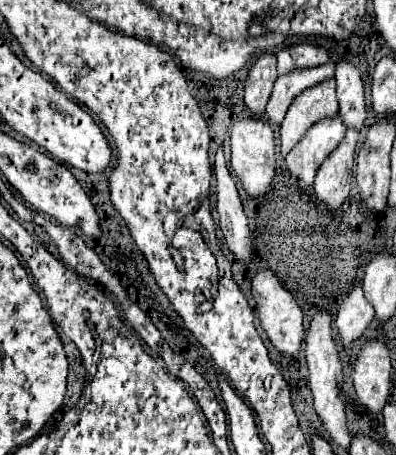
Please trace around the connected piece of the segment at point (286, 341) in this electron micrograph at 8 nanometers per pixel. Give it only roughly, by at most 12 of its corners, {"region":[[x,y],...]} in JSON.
{"region":[[270,269],[250,283],[260,323],[284,355],[304,341],[302,309]]}

